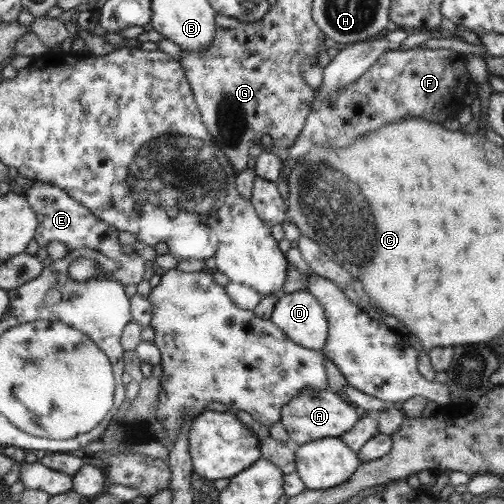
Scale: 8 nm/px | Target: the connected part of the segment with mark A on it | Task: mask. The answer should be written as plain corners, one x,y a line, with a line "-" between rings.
304,389
297,397
290,400
281,410
280,423
291,442
299,445
317,441
323,438
341,438
348,433
358,422
353,406
345,404
339,396
331,392
313,392
313,389

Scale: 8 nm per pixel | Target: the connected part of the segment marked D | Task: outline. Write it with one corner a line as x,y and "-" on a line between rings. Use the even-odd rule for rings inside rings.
309,291
280,294
268,318
292,343
320,351
328,337
323,306

